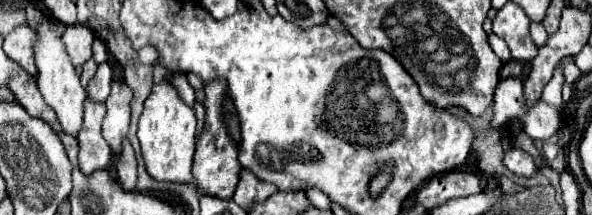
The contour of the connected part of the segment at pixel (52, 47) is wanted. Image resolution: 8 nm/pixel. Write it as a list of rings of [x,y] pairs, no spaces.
[[[42,25],[36,35],[38,35],[38,45],[36,45],[36,67],[38,67],[38,75],[36,75],[36,81],[38,81],[38,89],[42,93],[42,99],[44,99],[44,103],[48,107],[52,107],[56,111],[62,129],[68,135],[78,137],[80,127],[82,127],[86,91],[80,85],[80,77],[76,75],[72,63],[68,63],[68,55],[64,51],[64,45],[62,45],[60,35],[52,27],[48,27],[48,25]]]

